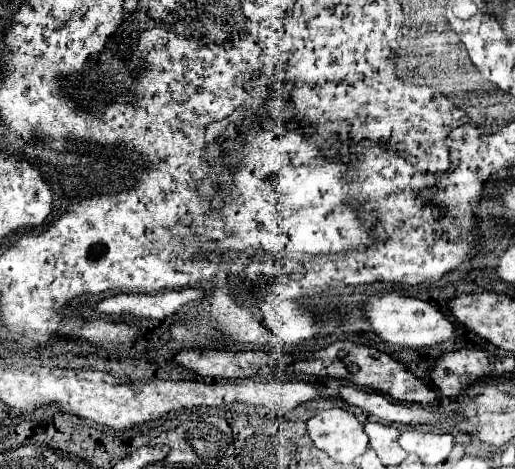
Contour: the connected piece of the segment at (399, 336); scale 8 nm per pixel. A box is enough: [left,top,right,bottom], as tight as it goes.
[364,293,456,349]

